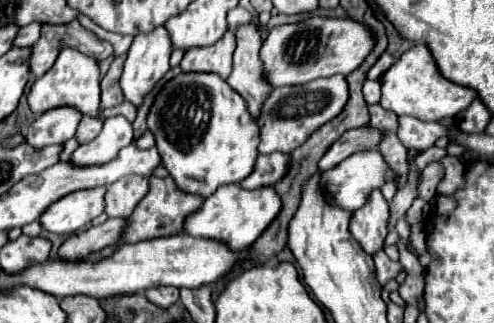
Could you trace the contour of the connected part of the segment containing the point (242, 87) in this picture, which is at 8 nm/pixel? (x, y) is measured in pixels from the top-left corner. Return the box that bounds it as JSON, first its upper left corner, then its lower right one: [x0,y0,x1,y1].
[228,26,272,118]

